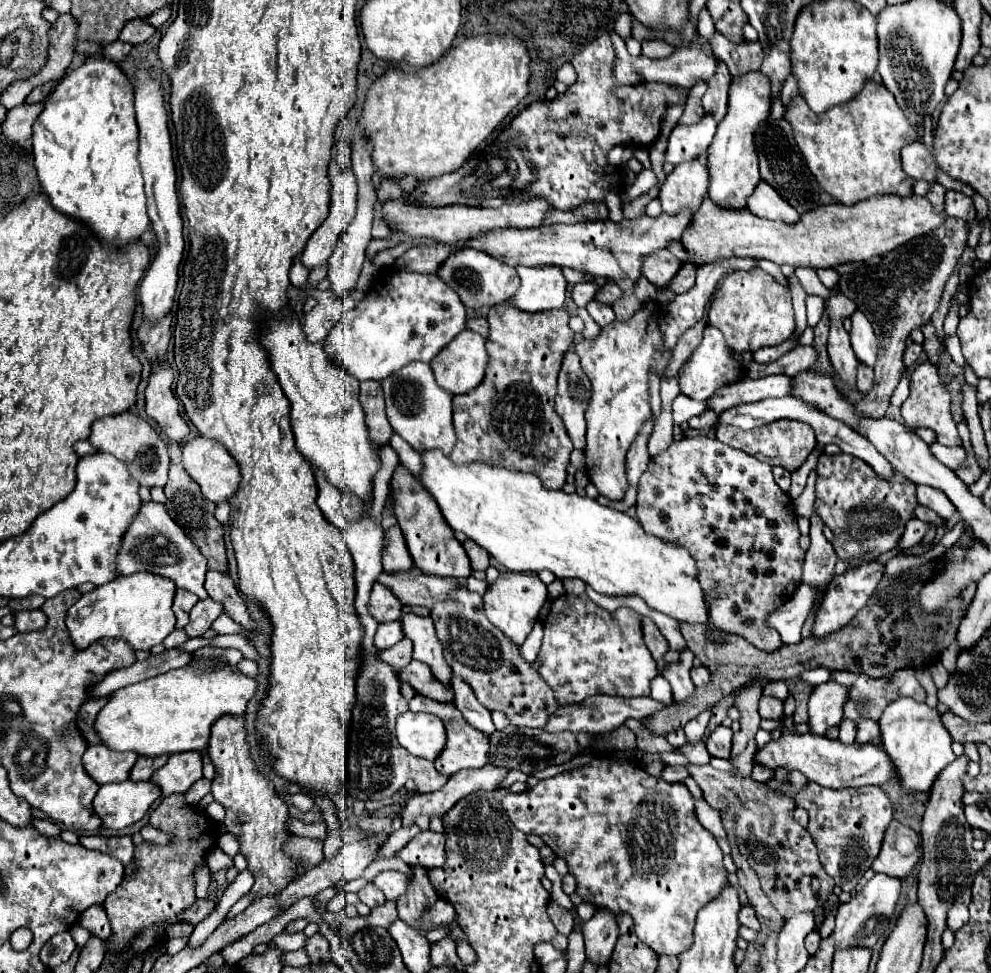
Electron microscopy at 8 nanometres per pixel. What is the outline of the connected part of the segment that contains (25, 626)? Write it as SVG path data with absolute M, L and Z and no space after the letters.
M22 610L22 612L16 612L14 614L14 628L18 632L34 632L34 630L42 630L44 624L46 624L46 614L42 610Z

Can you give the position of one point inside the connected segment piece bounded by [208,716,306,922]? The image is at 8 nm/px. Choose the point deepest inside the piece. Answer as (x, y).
(255, 814)

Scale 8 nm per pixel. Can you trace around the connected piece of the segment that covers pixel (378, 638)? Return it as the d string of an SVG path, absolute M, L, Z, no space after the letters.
M386 622L386 624L378 626L376 636L374 636L374 644L376 644L378 650L384 650L384 648L394 646L402 638L404 638L404 634L402 634L402 628L400 628L400 622Z

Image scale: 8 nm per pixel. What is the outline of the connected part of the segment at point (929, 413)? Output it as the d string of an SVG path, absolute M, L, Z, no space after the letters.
M930 362L916 366L916 370L910 378L910 396L902 404L902 418L904 418L904 424L912 430L916 430L920 426L932 428L938 434L938 442L944 446L962 446L962 440L956 430L956 422L950 414L950 394L946 390L946 386L942 384L942 380L938 378L936 366Z

